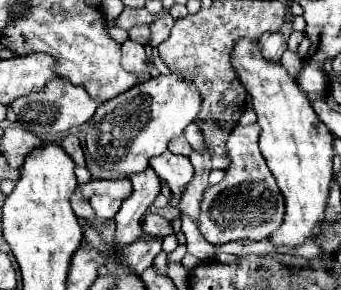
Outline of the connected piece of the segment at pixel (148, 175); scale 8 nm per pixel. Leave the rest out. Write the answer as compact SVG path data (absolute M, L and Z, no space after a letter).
M152 168L134 174L132 176L132 194L122 202L120 212L116 214L116 244L112 244L112 248L116 250L118 246L126 246L132 244L140 234L140 220L144 216L144 212L152 206L154 198L160 194L160 178L156 176L156 172Z

